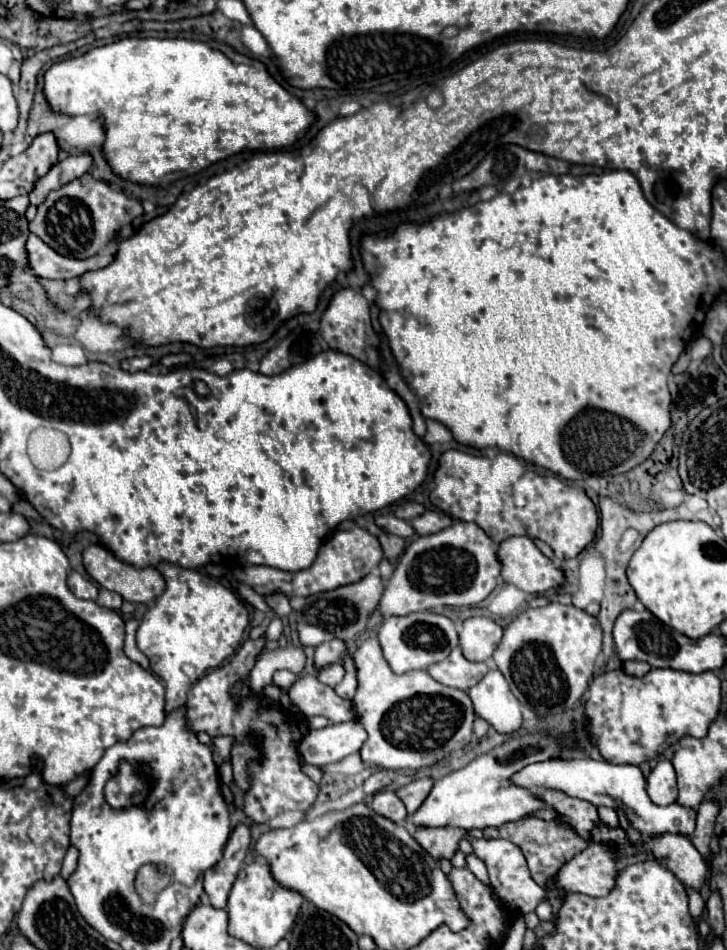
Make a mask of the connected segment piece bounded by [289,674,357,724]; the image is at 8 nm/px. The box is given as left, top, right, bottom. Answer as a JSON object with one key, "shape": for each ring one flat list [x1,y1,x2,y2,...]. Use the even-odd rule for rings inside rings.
{"shape":[[301,676,289,690,291,702,305,716,325,716,333,724,355,718,355,706,351,700,343,700,331,686,321,684,315,676]]}

